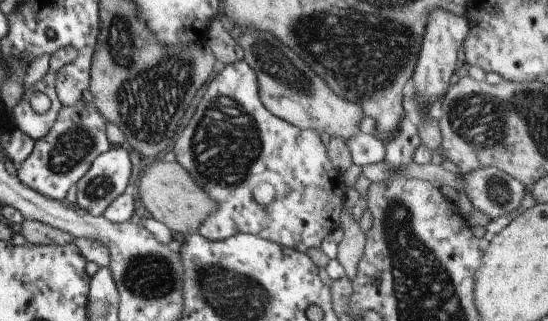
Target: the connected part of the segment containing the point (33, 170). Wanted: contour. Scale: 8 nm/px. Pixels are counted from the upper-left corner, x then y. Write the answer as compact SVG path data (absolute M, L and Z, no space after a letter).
M85 99L75 106L63 105L52 129L35 141L31 154L18 165L17 178L30 189L52 199L64 199L68 189L77 185L93 161L113 146L106 138L105 124L104 117L94 104L88 104Z

